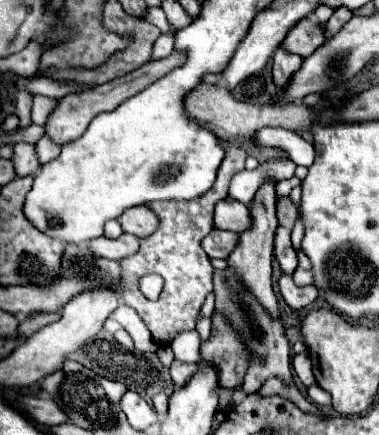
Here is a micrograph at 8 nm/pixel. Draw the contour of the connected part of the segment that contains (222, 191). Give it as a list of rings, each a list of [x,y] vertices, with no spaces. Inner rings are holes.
[[[224,143],[226,157],[218,169],[218,177],[200,199],[190,201],[156,201],[148,203],[148,207],[156,213],[160,221],[160,229],[156,229],[152,235],[140,239],[140,249],[136,255],[130,255],[128,259],[120,261],[120,267],[124,269],[124,283],[122,283],[122,299],[128,307],[132,307],[140,319],[146,323],[146,327],[152,333],[152,339],[158,345],[170,345],[172,339],[182,333],[196,327],[196,317],[200,307],[204,305],[204,299],[208,293],[212,293],[212,265],[208,261],[208,255],[200,247],[202,237],[206,237],[214,225],[212,225],[212,213],[214,205],[228,197],[228,185],[234,173],[244,169],[246,151],[238,149],[234,145]],[[156,273],[164,279],[164,289],[156,301],[150,301],[142,295],[138,289],[138,281],[144,275]]]

